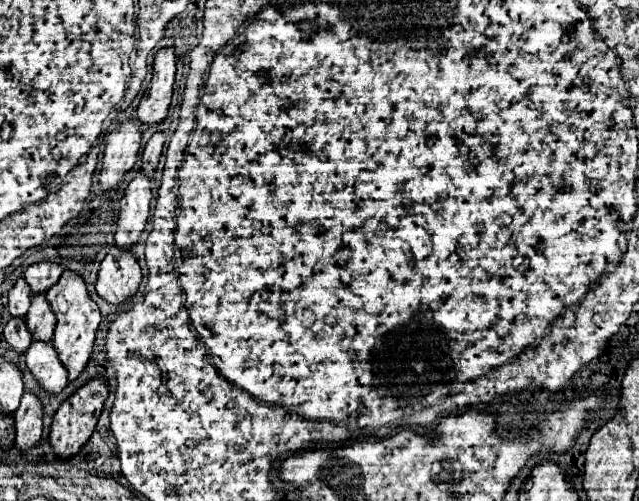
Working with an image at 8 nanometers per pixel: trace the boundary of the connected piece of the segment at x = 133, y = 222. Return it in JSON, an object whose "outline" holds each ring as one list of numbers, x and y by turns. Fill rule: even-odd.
{"outline":[[137,171,137,175,129,181,121,199,121,213,115,233,115,243,119,247,127,249,137,243,139,233,145,229,149,217,149,201,151,201,151,179,143,171]]}

